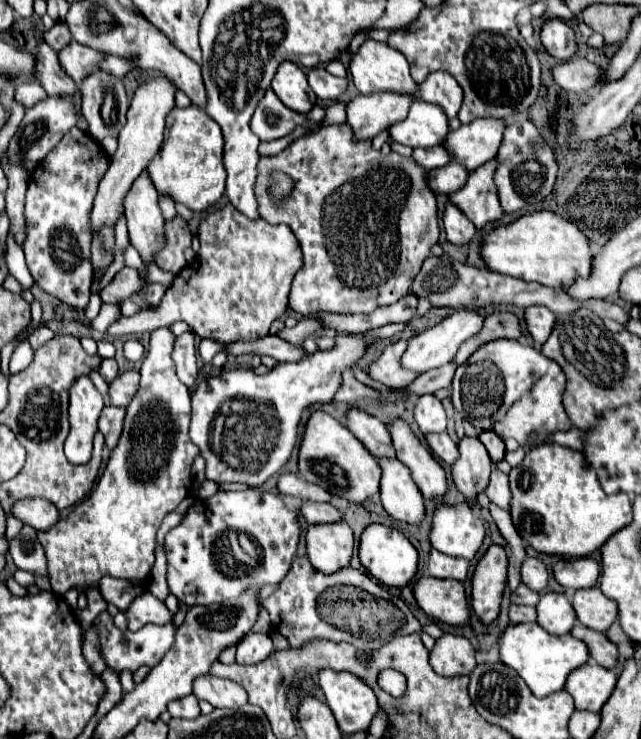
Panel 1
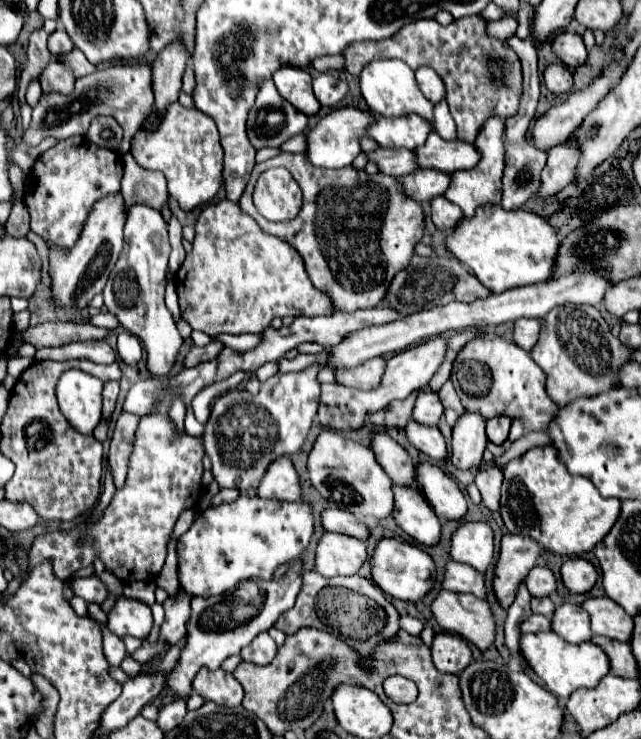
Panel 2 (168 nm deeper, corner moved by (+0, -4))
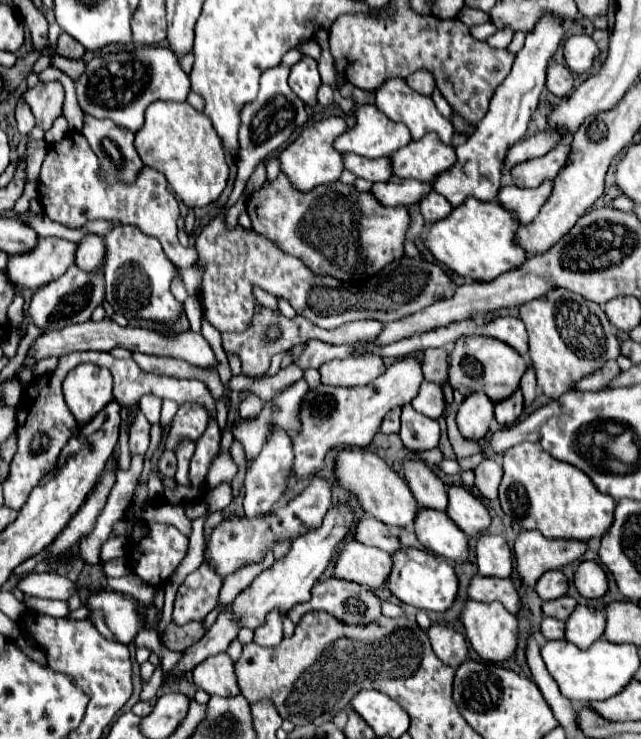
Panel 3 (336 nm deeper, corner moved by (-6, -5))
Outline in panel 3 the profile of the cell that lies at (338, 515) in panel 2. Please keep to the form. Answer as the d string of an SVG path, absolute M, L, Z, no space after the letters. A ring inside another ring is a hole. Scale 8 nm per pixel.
M367 516L363 518L357 528L355 528L355 538L361 542L361 544L367 544L367 546L375 546L379 550L385 550L387 554L393 554L401 548L401 542L395 534L389 532L389 528L379 522L377 518L373 516Z

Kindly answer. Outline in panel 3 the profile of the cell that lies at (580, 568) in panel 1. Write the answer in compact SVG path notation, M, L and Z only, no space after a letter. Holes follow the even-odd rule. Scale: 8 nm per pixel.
M585 560L579 564L579 568L575 572L575 586L581 596L591 598L591 600L603 598L605 592L609 590L607 574L603 572L603 568L597 562L591 562L591 560Z

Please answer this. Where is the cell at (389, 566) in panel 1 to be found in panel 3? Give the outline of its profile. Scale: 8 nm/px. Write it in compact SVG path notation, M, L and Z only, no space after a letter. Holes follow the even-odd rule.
M401 548L391 558L393 558L393 574L389 576L387 588L401 602L411 604L421 610L433 610L433 612L445 612L453 606L457 598L457 590L459 590L459 580L449 560L437 554L431 554L427 550L419 550L419 548L409 548L409 550Z

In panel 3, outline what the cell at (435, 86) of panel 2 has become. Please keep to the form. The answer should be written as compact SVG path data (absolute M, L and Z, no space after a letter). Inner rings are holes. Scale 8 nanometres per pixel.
M417 70L417 72L413 72L411 76L405 78L405 82L407 82L407 86L409 86L411 90L415 90L415 92L419 92L419 94L423 94L423 96L431 96L431 92L433 92L433 88L435 88L435 78L433 78L433 74L429 74L427 70Z

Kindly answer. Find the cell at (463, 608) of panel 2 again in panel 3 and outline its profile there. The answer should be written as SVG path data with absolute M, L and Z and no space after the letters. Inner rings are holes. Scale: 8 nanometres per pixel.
M469 600L461 612L461 622L467 630L467 638L473 646L473 650L481 656L481 660L491 662L491 664L499 664L505 660L511 660L515 656L517 650L517 618L513 614L509 614L505 610L505 606L501 606L499 602L491 602L491 604L483 604L483 602L475 602Z

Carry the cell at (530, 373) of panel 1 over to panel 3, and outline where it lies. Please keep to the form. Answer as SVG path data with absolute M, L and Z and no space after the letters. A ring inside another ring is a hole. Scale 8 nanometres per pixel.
M465 336L455 340L449 360L449 384L453 390L459 390L463 396L471 392L485 392L493 402L507 398L513 390L519 388L519 380L527 368L525 358L521 358L511 346L505 346L501 340L489 336Z

